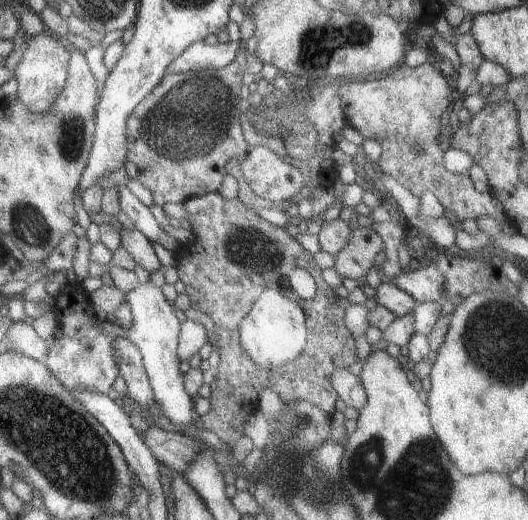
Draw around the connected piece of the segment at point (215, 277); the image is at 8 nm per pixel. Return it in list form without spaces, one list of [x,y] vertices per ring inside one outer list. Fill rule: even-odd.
[[[212,192],[202,196],[196,196],[184,202],[185,211],[191,215],[189,222],[194,229],[193,247],[190,251],[190,259],[182,259],[182,279],[186,279],[186,293],[191,301],[191,307],[206,313],[215,323],[217,334],[217,349],[220,353],[218,368],[210,387],[210,409],[203,415],[197,416],[195,426],[198,429],[207,429],[215,433],[230,450],[245,436],[244,422],[253,409],[258,409],[259,395],[265,389],[272,389],[285,401],[286,405],[293,401],[309,401],[330,417],[334,413],[334,401],[337,399],[336,391],[330,385],[330,373],[336,368],[347,368],[358,359],[354,339],[350,331],[346,329],[342,317],[344,311],[337,304],[338,297],[334,295],[332,287],[328,286],[320,277],[320,267],[314,262],[314,253],[304,249],[302,244],[294,237],[286,233],[283,226],[268,223],[264,217],[260,217],[255,209],[249,208],[239,197],[226,199],[218,192]],[[296,268],[306,269],[314,276],[315,292],[310,299],[301,299],[298,303],[304,308],[308,326],[308,345],[300,359],[296,359],[288,365],[275,370],[260,368],[257,363],[242,349],[241,344],[241,323],[246,315],[253,309],[258,298],[269,288],[278,288],[288,295],[292,295],[291,287],[284,283],[288,276]]]

